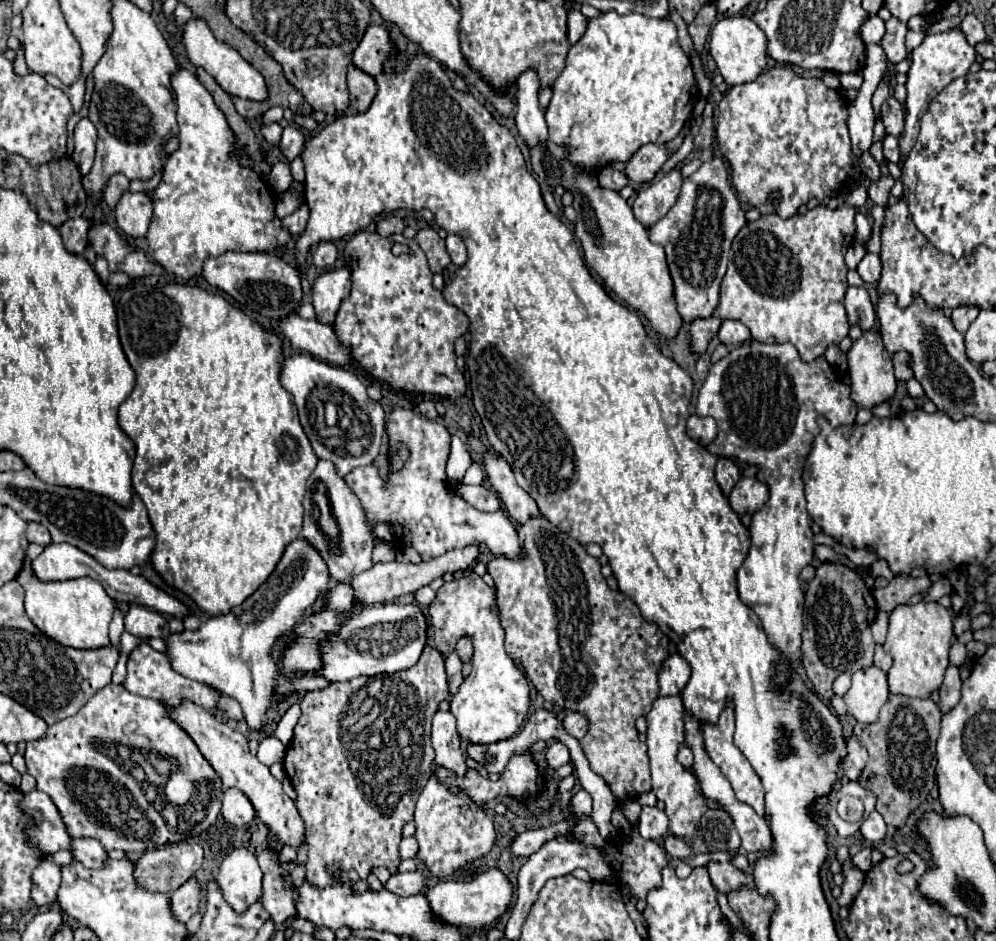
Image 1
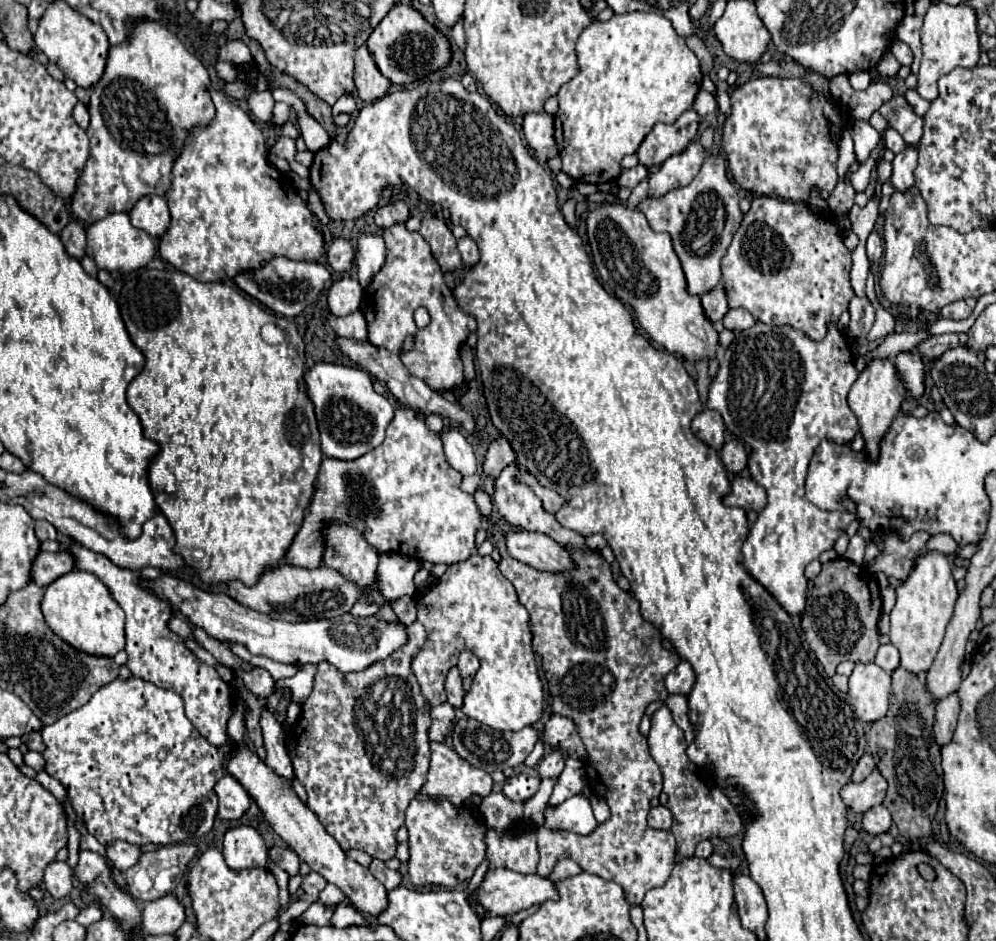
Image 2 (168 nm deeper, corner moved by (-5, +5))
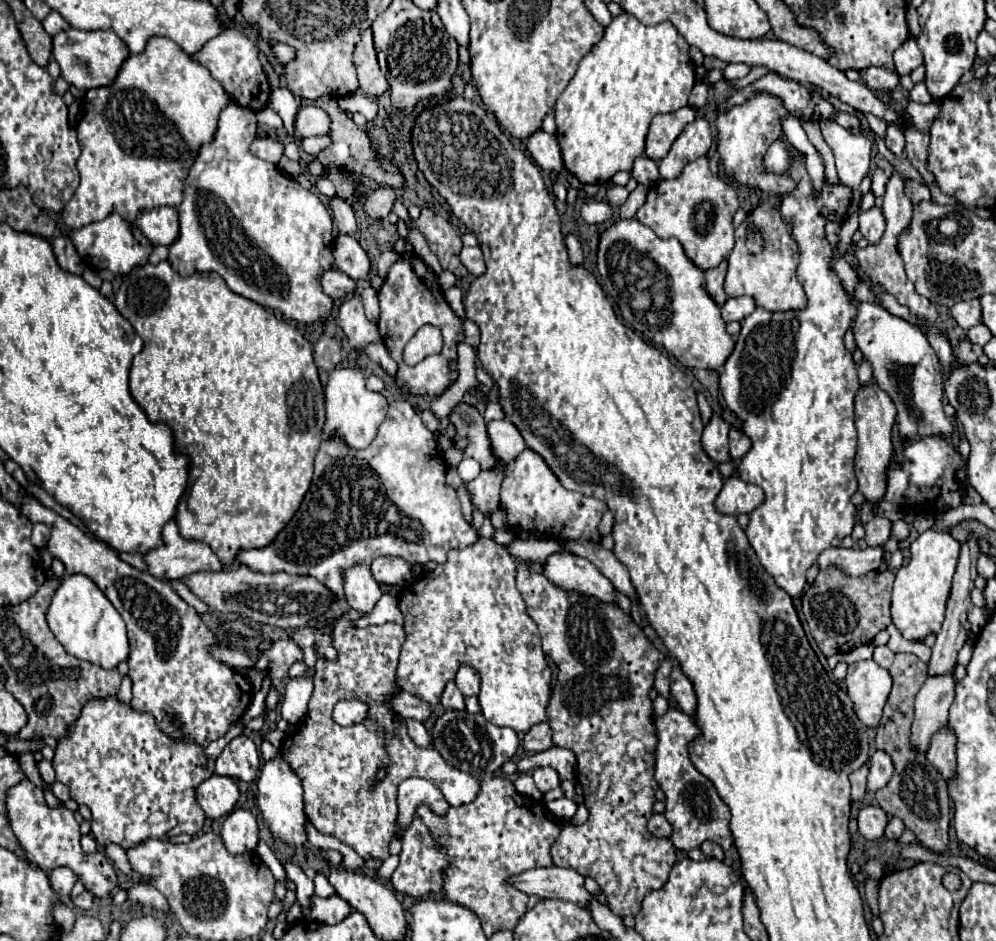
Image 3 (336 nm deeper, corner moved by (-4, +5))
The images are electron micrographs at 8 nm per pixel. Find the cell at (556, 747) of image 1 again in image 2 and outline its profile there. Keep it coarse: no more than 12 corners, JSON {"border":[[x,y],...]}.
{"border":[[551,751],[539,763],[539,775],[557,777],[565,767],[563,753]]}

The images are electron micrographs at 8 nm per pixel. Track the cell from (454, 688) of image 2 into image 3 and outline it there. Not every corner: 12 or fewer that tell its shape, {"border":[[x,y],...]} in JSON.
{"border":[[450,681],[440,701],[446,709],[464,709],[464,695]]}

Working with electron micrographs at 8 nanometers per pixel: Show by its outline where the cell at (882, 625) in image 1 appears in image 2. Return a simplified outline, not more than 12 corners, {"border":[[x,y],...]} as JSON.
{"border":[[885,587],[881,591],[883,613],[889,615],[895,605],[895,589]]}

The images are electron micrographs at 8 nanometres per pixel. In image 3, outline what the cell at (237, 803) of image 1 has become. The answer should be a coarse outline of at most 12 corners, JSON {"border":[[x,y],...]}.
{"border":[[212,775],[196,787],[206,817],[228,815],[240,797],[230,777]]}

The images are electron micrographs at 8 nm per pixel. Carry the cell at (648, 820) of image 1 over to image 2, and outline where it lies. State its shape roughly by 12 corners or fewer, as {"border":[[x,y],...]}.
{"border":[[663,805],[649,811],[649,827],[671,829],[673,815]]}

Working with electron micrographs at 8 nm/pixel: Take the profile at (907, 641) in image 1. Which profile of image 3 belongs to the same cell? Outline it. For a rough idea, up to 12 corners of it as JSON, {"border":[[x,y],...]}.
{"border":[[926,529],[894,579],[908,641],[942,627],[960,543]]}

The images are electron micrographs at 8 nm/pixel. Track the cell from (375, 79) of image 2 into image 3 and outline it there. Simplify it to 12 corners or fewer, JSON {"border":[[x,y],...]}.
{"border":[[364,31],[354,49],[360,89],[380,97],[390,85],[382,75],[372,41]]}

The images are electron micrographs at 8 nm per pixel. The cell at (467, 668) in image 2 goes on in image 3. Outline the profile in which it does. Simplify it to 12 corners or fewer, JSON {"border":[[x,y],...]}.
{"border":[[460,667],[456,685],[464,697],[480,693],[480,677],[472,667]]}

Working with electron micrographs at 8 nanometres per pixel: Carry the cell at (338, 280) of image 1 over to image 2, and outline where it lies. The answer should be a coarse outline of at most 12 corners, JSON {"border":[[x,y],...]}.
{"border":[[343,277],[327,291],[333,315],[359,309],[363,287],[355,277]]}

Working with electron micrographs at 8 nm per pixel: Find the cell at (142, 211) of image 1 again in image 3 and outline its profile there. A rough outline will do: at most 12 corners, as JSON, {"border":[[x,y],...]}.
{"border":[[174,207],[138,215],[152,245],[172,245],[180,223]]}

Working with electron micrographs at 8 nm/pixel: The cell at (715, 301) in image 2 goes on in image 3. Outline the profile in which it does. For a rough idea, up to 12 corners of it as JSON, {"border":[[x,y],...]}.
{"border":[[726,259],[706,271],[706,289],[718,305],[724,305]]}

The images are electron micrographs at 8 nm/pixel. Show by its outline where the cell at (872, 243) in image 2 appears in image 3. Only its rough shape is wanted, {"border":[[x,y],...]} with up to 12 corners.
{"border":[[882,209],[860,211],[860,231],[878,243],[886,227]]}

